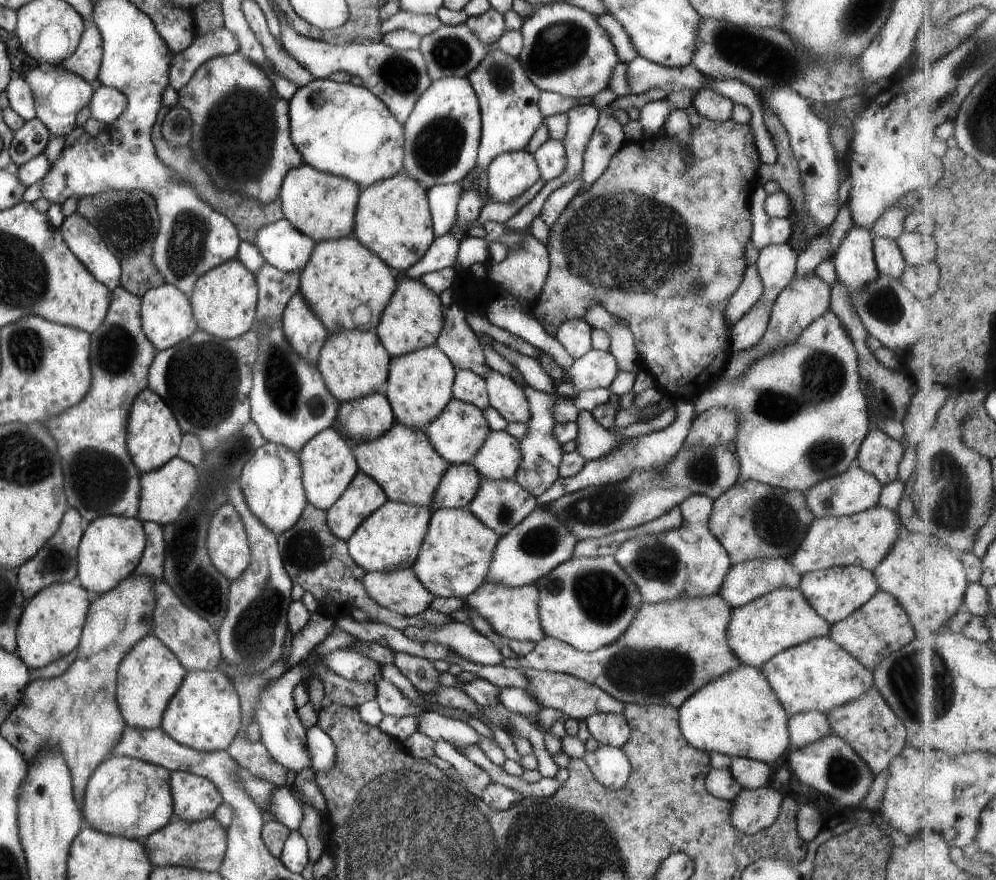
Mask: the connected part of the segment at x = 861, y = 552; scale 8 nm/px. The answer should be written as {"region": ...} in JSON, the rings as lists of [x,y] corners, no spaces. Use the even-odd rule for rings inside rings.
{"region":[[[880,504],[852,515],[815,519],[801,546],[787,560],[802,576],[809,571],[843,565],[857,565],[873,572],[892,550],[901,528],[898,510],[892,511]]]}

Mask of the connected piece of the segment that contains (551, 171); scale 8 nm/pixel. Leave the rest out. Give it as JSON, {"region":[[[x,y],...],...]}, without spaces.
{"region":[[[551,137],[533,154],[541,179],[548,183],[562,174],[567,166],[567,153],[562,140]]]}

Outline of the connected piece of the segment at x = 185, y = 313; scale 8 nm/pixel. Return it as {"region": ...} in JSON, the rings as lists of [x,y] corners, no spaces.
{"region":[[[167,283],[148,290],[141,298],[143,301],[141,307],[143,334],[149,342],[152,342],[157,352],[183,342],[198,330],[196,320],[193,318],[190,298],[190,294],[181,292]]]}

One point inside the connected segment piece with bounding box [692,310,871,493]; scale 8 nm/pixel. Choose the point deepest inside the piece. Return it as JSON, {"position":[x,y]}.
{"position":[804,414]}

